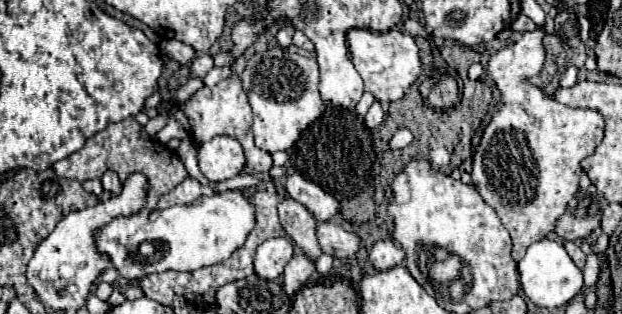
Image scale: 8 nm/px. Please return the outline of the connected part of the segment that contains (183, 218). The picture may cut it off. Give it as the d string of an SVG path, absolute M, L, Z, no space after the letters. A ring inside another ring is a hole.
M223 191L215 197L199 197L191 205L173 205L167 209L157 209L151 213L137 213L131 217L117 217L109 225L103 225L101 229L93 231L95 237L95 249L99 255L109 257L109 263L113 269L119 271L123 279L141 279L149 273L163 273L163 271L197 271L205 265L215 265L231 257L235 249L239 249L245 243L247 233L255 225L255 213L251 209L251 203L245 195L239 191ZM143 245L151 245L151 253L141 253Z

